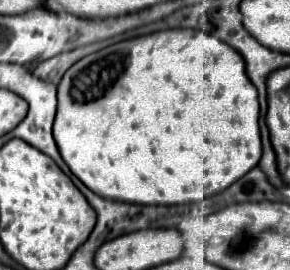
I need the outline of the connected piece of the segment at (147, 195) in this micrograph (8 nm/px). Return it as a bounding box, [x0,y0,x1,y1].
[53,28,261,204]

